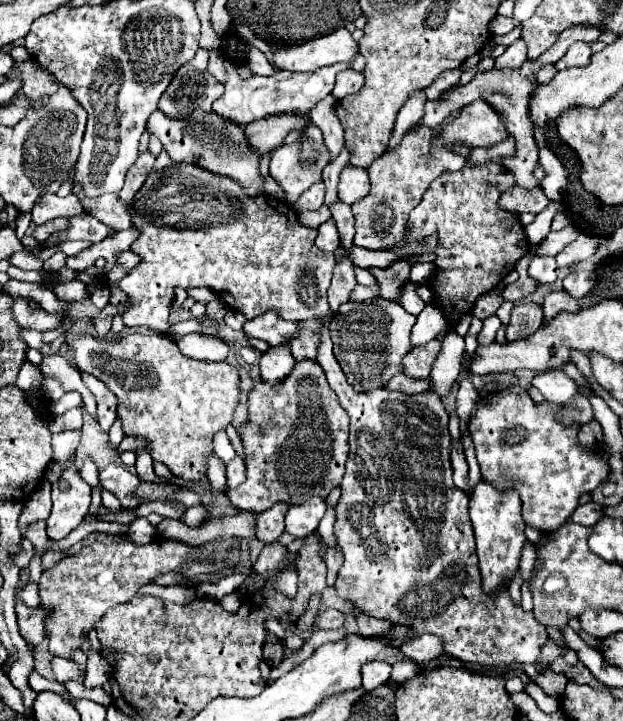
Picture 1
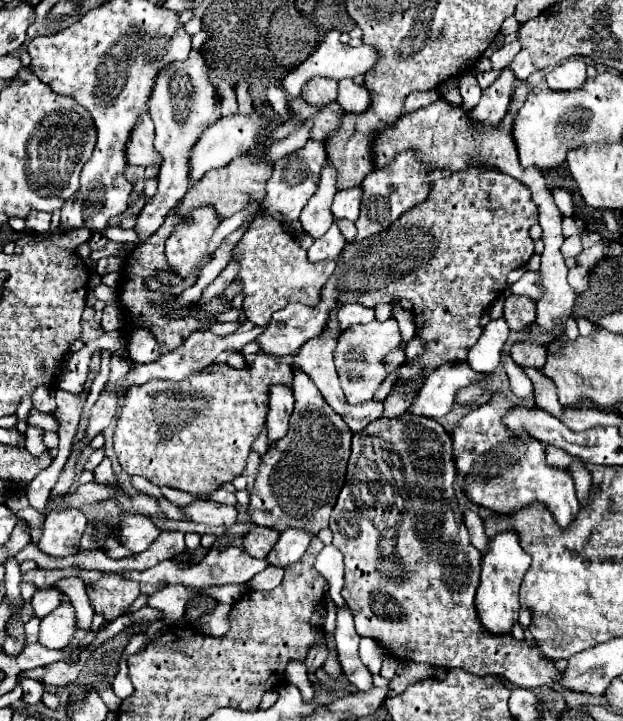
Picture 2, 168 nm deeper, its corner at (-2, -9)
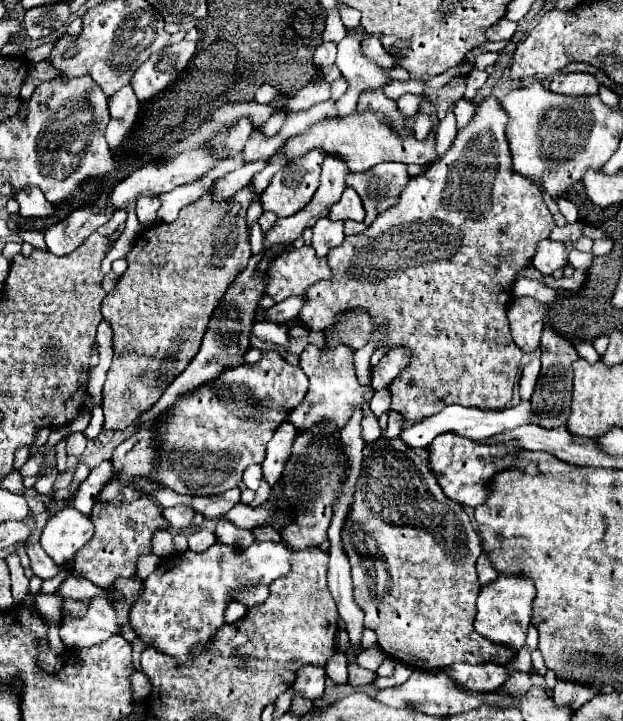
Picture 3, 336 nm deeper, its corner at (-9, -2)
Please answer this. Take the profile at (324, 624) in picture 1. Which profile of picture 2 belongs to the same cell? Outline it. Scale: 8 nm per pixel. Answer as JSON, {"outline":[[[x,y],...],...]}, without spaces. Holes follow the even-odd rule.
{"outline":[[[322,646],[322,648],[312,648],[310,654],[308,654],[308,658],[304,660],[304,664],[306,664],[308,670],[318,670],[318,668],[322,668],[326,656],[328,656],[326,646]]]}

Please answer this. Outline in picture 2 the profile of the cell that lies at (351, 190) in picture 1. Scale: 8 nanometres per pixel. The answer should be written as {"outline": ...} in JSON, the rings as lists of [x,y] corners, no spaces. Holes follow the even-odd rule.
{"outline":[[[348,188],[348,190],[340,190],[334,196],[332,202],[332,216],[338,218],[346,218],[356,222],[358,220],[358,208],[360,208],[360,190],[358,188]]]}

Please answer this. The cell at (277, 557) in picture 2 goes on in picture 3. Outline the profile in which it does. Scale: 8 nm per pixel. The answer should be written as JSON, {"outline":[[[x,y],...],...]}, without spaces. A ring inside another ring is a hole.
{"outline":[[[267,541],[259,545],[253,543],[243,551],[235,551],[231,545],[215,543],[203,553],[183,551],[165,557],[143,581],[143,593],[129,613],[131,627],[157,651],[175,655],[183,663],[195,643],[207,645],[211,635],[223,625],[223,611],[231,601],[231,589],[255,583],[269,585],[273,579],[285,577],[291,571],[293,555],[295,549],[287,549],[281,541]]]}

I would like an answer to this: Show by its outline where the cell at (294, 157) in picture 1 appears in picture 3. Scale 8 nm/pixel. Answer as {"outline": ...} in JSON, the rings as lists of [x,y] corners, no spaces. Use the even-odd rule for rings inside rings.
{"outline":[[[311,149],[307,157],[295,159],[279,169],[269,187],[261,195],[263,211],[273,211],[277,217],[289,217],[301,211],[319,187],[323,149]]]}

